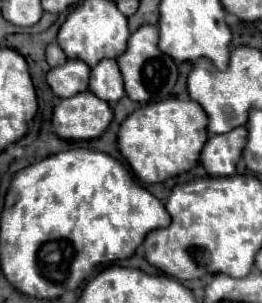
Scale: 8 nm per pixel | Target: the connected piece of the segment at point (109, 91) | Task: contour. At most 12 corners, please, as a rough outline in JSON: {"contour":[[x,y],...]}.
{"contour":[[115,59],[91,69],[89,91],[115,103],[125,95]]}

